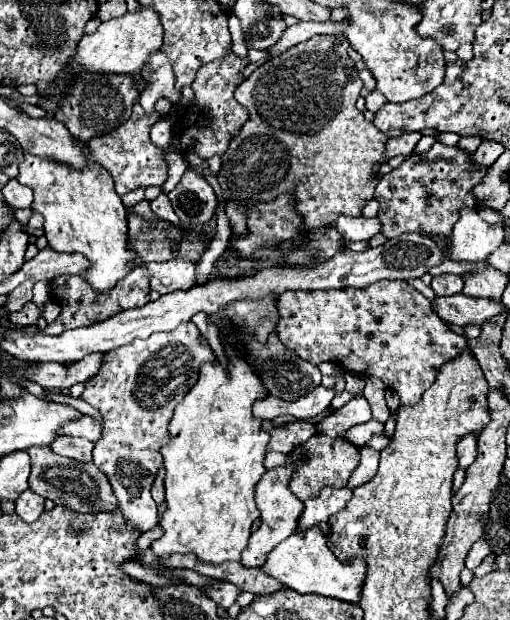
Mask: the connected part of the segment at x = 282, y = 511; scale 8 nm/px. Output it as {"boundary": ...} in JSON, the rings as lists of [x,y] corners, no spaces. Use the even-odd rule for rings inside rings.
{"boundary":[[[298,444],[298,446],[294,446],[294,450],[288,454],[288,458],[294,460],[294,462],[288,462],[288,464],[284,464],[284,466],[276,466],[276,468],[268,470],[268,472],[262,476],[260,484],[256,486],[256,504],[258,504],[258,510],[260,510],[260,520],[262,520],[262,524],[260,524],[260,528],[258,528],[256,532],[252,532],[252,536],[250,536],[250,540],[248,540],[248,546],[246,546],[244,552],[242,552],[242,560],[240,560],[240,562],[242,562],[246,568],[260,568],[260,566],[264,564],[268,552],[270,552],[272,548],[276,548],[276,544],[280,544],[282,540],[286,540],[290,534],[294,534],[296,528],[298,528],[298,518],[300,518],[300,512],[304,510],[304,504],[292,494],[292,490],[288,488],[288,484],[290,484],[290,480],[292,480],[294,470],[296,470],[296,462],[304,462],[304,460],[308,458],[308,452],[304,452],[302,444]]]}

